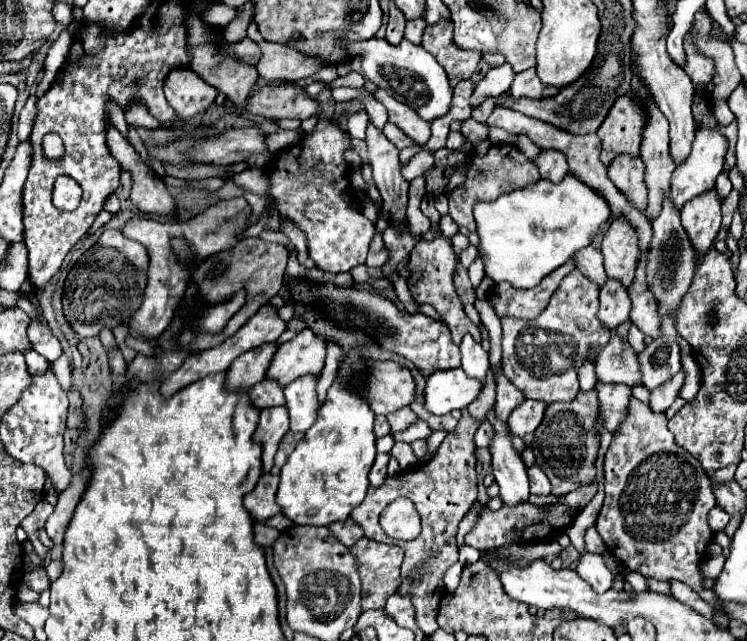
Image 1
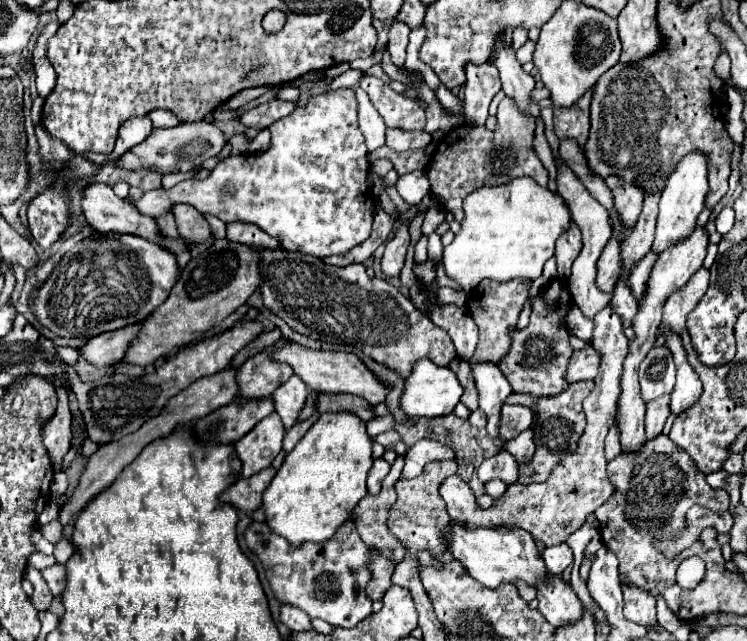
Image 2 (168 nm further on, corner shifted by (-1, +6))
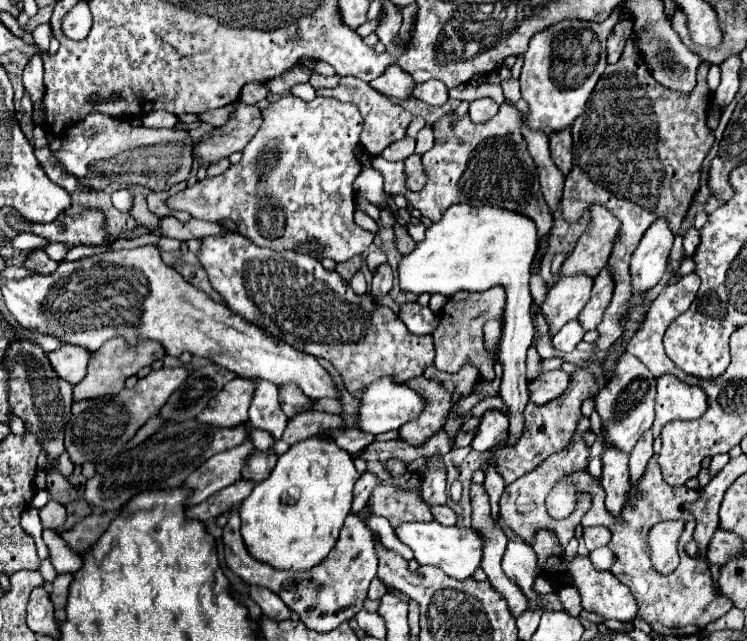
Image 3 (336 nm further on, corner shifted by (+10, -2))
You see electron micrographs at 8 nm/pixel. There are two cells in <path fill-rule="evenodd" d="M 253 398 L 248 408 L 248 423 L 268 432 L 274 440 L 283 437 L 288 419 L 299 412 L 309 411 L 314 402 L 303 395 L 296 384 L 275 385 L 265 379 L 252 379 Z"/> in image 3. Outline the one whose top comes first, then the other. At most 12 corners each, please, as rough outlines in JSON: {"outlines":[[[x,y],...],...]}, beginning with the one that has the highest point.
{"outlines":[[[252,379],[248,423],[283,437],[288,417],[278,385]],[[296,384],[278,385],[280,405],[288,419],[309,411],[314,400]]]}

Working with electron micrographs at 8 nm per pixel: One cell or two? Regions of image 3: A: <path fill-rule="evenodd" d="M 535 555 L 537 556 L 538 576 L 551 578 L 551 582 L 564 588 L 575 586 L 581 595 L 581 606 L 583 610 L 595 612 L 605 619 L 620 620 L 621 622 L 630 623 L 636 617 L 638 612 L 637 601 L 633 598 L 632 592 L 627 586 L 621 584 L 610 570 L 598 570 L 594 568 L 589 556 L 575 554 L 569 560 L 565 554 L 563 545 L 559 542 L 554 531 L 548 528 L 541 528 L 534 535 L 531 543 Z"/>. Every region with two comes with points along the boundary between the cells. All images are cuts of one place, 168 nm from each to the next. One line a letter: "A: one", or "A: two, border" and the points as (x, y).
A: one

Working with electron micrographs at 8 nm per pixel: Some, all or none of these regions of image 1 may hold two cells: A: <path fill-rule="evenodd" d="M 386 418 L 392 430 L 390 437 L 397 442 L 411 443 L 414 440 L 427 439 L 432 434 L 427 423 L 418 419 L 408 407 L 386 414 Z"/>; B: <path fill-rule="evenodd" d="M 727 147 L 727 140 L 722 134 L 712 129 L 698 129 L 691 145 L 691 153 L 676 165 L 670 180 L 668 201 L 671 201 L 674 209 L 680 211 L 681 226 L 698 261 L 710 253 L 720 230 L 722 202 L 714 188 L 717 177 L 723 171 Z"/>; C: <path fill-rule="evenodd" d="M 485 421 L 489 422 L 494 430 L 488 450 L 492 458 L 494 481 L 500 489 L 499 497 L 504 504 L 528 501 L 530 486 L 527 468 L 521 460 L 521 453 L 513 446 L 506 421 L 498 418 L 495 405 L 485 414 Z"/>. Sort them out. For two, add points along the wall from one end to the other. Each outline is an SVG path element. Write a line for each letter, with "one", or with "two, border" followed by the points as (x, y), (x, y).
A: two, border (418, 419), (415, 419), (405, 429), (392, 432)
B: two, border (714, 189), (689, 200), (680, 211)
C: one

